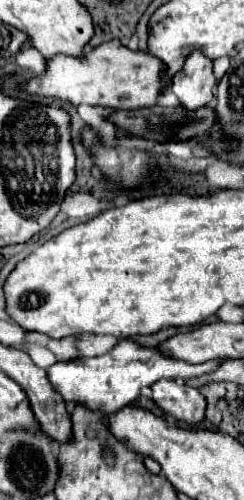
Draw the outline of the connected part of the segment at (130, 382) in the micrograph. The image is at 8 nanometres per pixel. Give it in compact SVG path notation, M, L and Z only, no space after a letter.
M122 340L118 342L118 358L116 358L116 352L112 350L94 358L56 362L52 368L48 368L48 374L50 374L50 382L54 382L54 390L58 390L66 398L66 402L82 402L94 410L106 410L112 414L134 404L140 398L142 388L152 386L162 378L170 378L170 380L198 378L202 374L218 370L222 362L224 358L216 358L194 366L184 360L164 356L158 348L144 348L144 346L138 346L136 342Z

